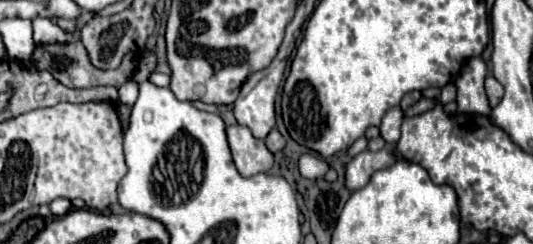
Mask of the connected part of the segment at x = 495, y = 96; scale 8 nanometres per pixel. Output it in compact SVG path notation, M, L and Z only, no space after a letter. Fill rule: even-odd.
M494 75L486 77L486 95L488 95L490 107L496 107L504 95L504 87L498 83L498 79Z

